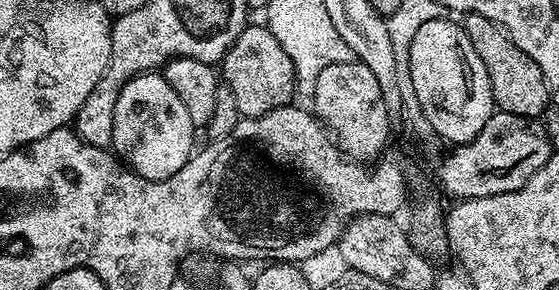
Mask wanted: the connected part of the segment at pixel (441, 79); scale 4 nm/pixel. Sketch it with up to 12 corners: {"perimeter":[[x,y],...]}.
{"perimeter":[[454,18],[411,35],[414,102],[440,140],[495,114],[489,73]]}

